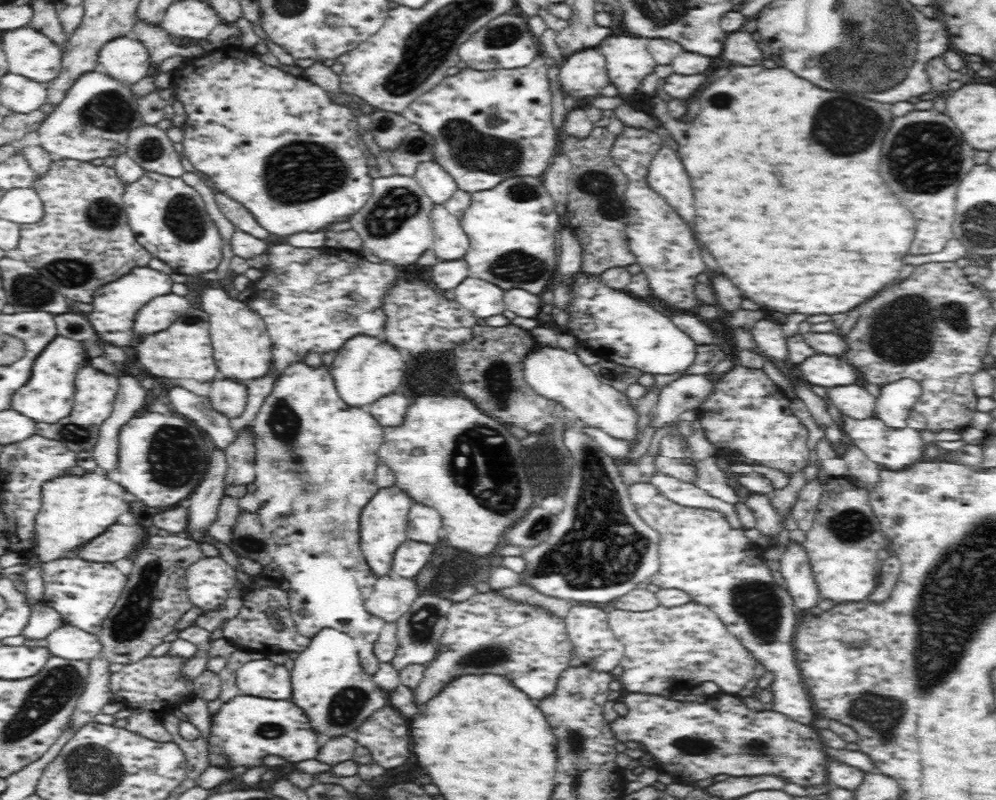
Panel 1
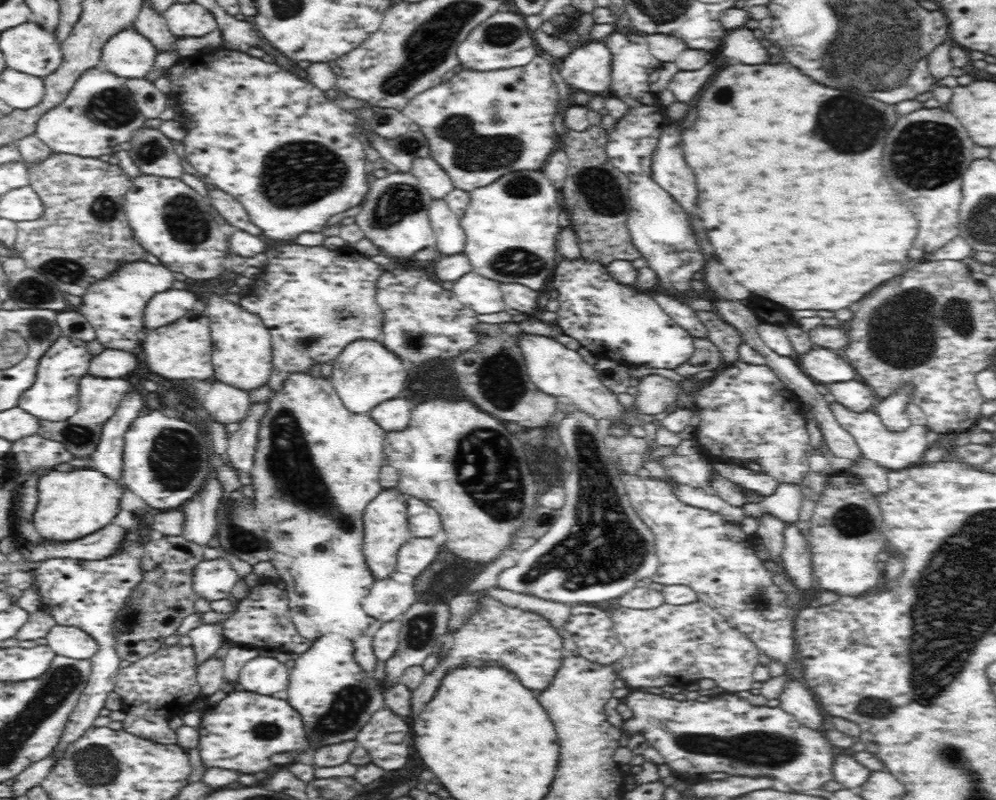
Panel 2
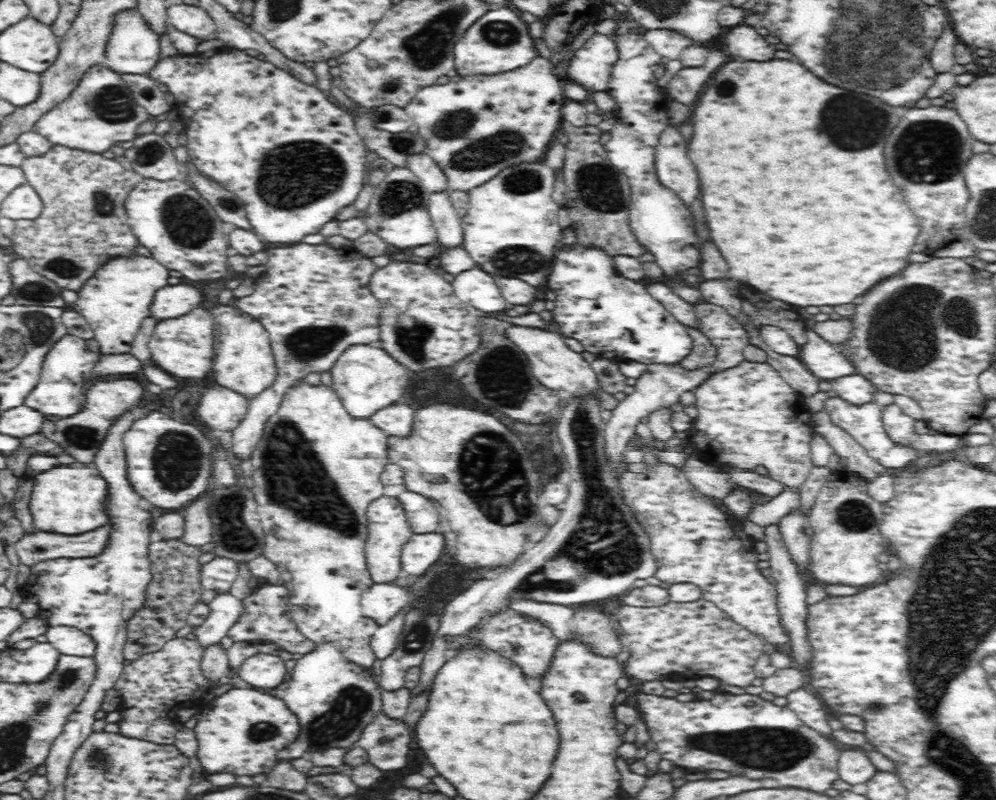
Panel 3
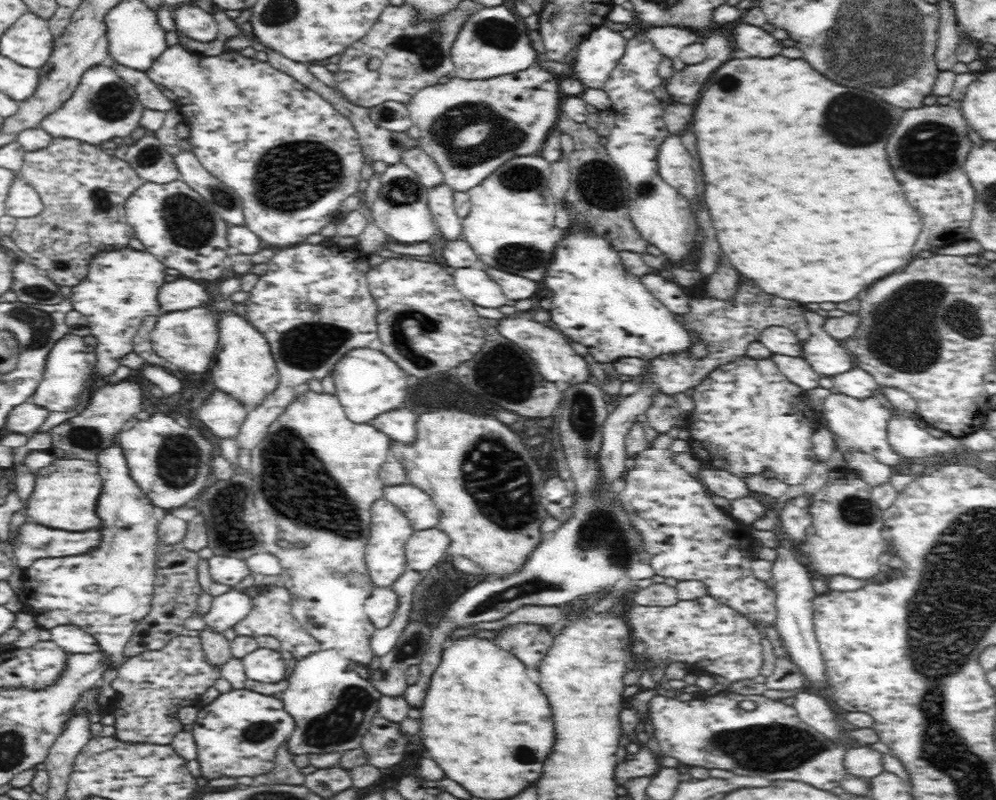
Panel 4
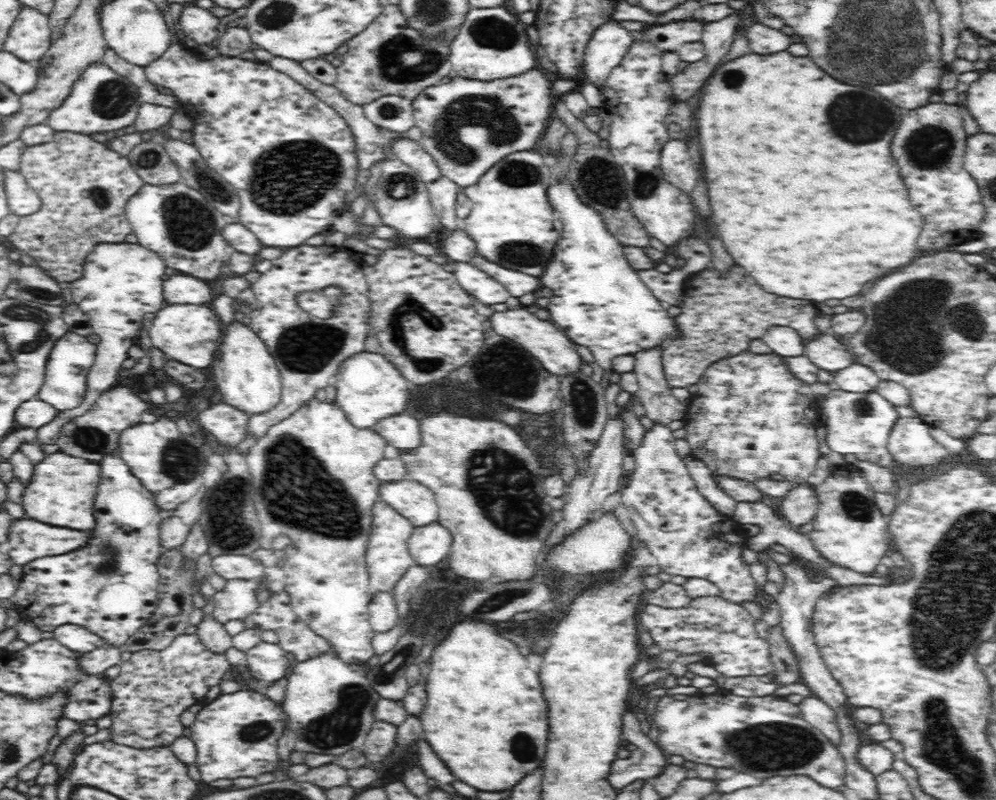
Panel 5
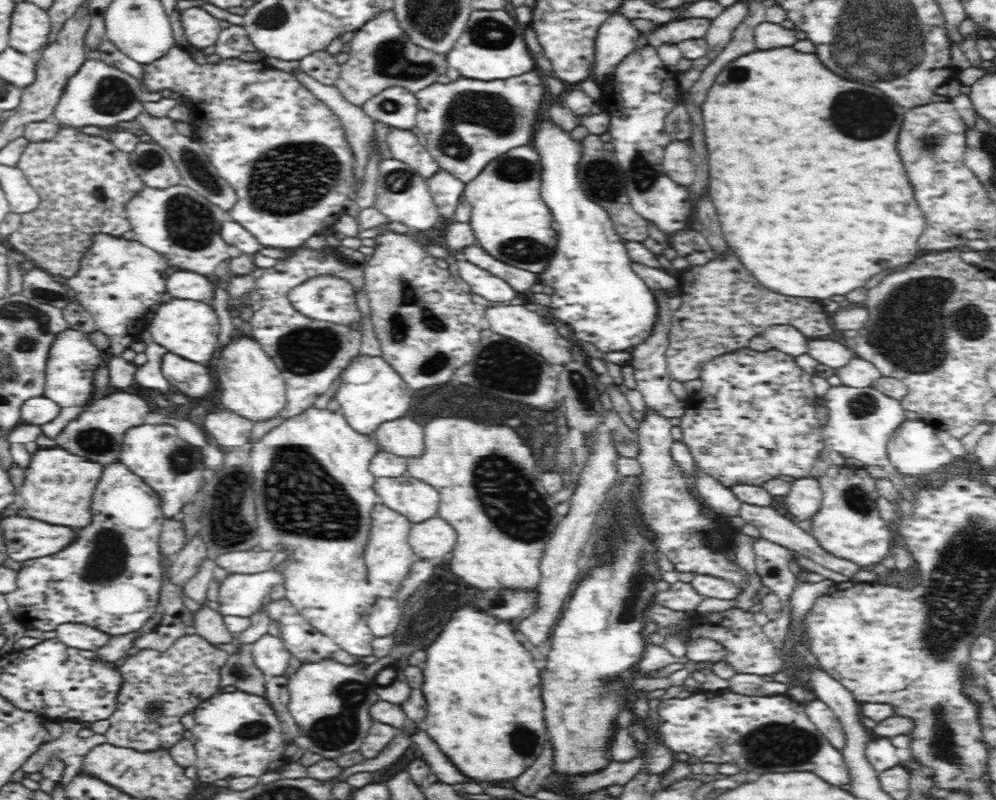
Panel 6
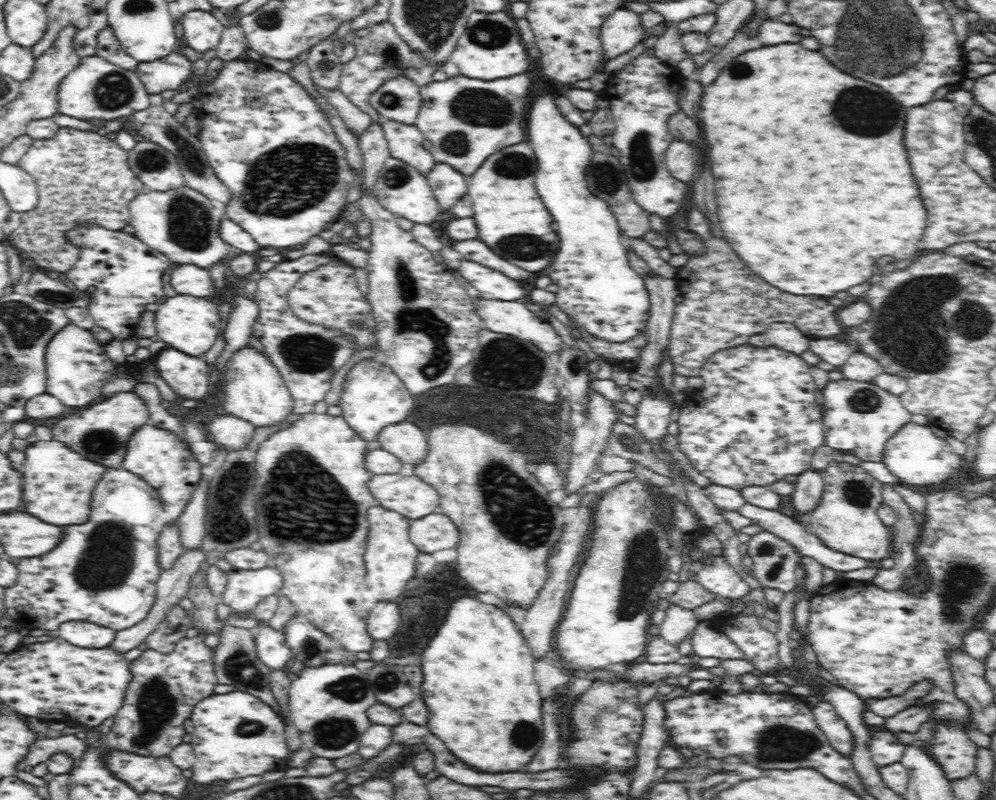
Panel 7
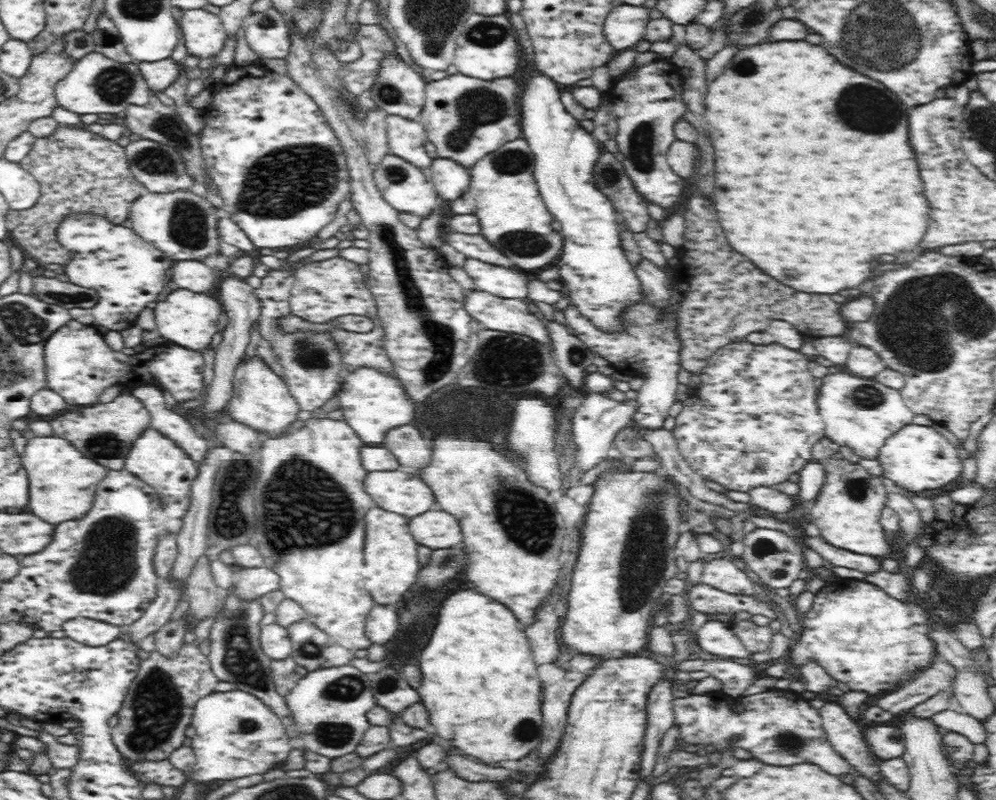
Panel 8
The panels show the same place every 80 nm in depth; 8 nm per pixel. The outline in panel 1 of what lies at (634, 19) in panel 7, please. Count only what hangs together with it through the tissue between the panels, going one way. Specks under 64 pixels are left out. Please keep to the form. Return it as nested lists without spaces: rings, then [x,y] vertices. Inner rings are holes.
[[[597,46],[573,52],[560,66],[559,80],[563,90],[574,96],[578,105],[589,103],[611,83],[606,63]]]

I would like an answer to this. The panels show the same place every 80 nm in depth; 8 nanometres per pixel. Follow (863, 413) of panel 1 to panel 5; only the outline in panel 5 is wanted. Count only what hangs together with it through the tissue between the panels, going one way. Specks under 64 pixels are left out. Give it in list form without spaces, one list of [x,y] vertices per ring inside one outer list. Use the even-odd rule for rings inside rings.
[[[855,361],[850,366],[833,373],[833,376],[839,390],[846,392],[870,392],[880,382],[879,376],[871,368]]]

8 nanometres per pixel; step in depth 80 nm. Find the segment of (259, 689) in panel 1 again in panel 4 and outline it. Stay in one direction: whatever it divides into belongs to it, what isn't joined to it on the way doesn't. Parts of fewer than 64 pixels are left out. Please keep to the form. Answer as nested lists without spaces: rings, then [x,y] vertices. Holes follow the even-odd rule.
[[[258,647],[243,658],[246,676],[250,680],[269,683],[273,687],[282,686],[286,681],[286,668],[289,664],[281,651]]]

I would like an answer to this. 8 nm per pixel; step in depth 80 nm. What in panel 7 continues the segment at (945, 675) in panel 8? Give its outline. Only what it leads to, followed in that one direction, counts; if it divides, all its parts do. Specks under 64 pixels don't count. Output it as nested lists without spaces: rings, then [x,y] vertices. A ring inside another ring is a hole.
[[[918,680],[918,683],[912,684],[906,692],[902,692],[899,696],[888,696],[888,698],[865,700],[866,709],[876,712],[878,716],[886,716],[886,718],[898,714],[916,700],[922,699],[922,696],[929,692],[933,687],[930,680]]]

